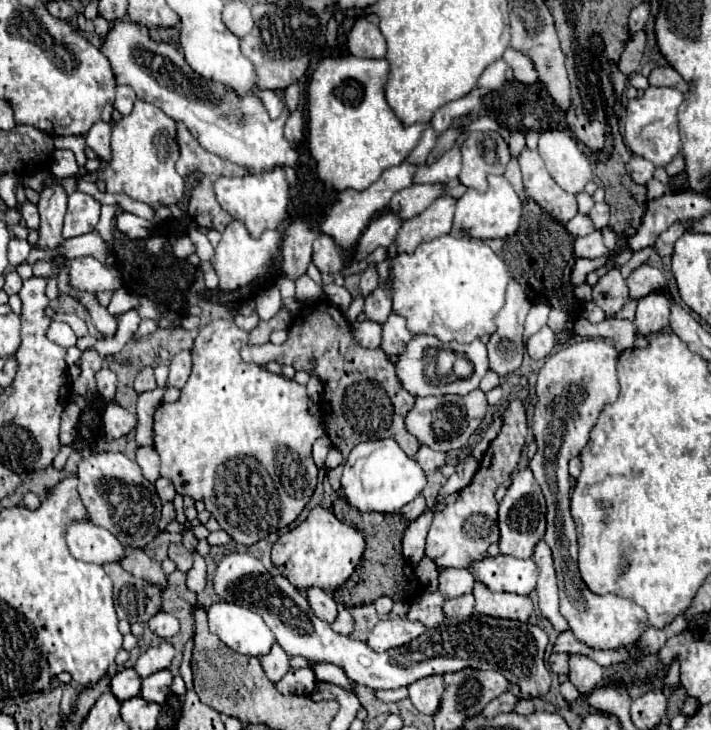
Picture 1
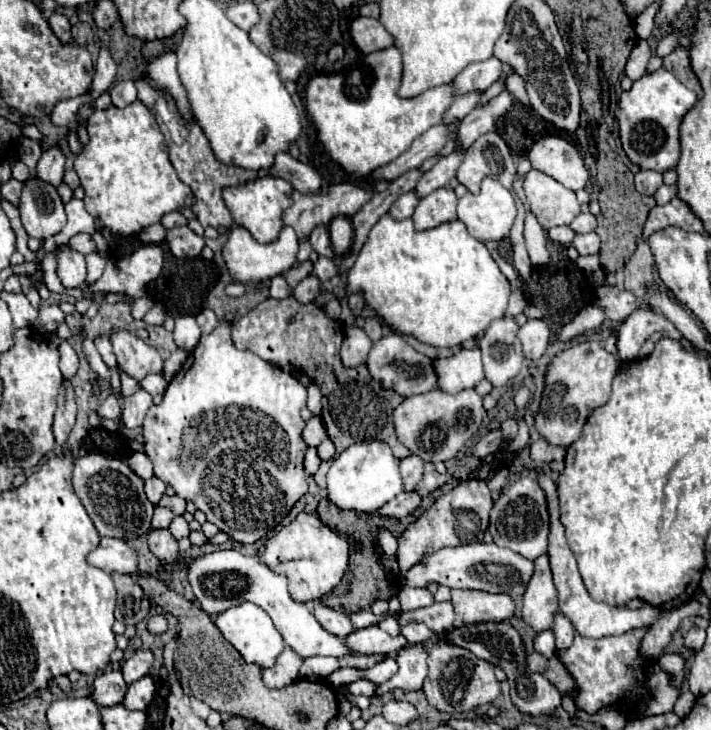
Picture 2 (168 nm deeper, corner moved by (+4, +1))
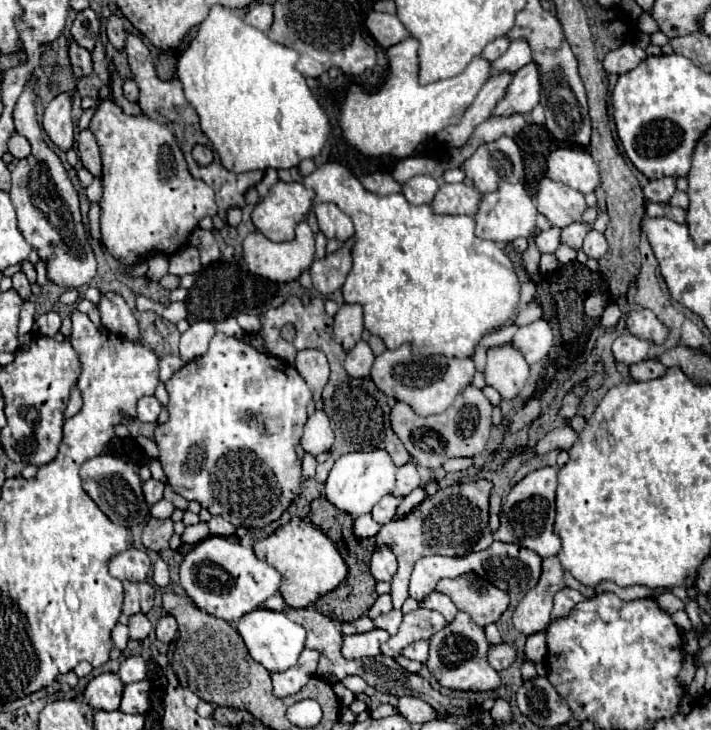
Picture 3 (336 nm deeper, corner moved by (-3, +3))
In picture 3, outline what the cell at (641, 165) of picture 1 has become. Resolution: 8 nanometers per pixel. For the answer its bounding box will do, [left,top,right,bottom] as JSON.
[643,178,675,202]

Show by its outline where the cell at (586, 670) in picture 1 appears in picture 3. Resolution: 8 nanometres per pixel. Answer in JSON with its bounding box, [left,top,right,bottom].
[551,588,585,620]

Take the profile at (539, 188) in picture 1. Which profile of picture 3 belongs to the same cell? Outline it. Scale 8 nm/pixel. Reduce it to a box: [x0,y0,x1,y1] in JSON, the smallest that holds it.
[537,178,587,226]

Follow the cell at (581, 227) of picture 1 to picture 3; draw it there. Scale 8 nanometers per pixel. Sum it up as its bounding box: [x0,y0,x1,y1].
[535,226,561,254]

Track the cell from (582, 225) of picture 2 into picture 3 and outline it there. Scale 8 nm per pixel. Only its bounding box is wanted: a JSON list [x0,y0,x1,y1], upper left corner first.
[561,222,589,248]

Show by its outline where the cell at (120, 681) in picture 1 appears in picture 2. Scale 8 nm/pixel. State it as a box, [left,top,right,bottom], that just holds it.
[92,670,128,708]

